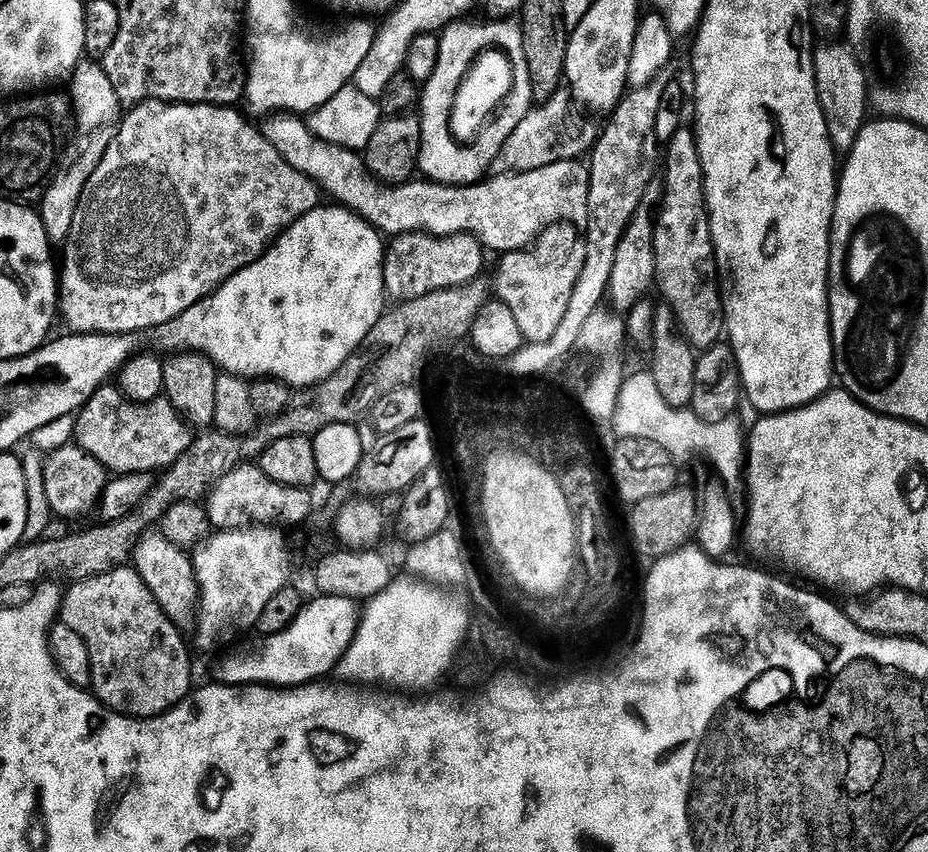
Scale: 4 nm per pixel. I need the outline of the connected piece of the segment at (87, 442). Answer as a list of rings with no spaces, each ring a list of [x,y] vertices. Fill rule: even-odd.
[[[94,395],[84,404],[77,415],[75,441],[84,451],[102,463],[105,469],[115,477],[138,474],[140,472],[159,473],[168,470],[191,445],[194,439],[191,427],[181,419],[179,412],[167,397],[158,396],[145,404],[124,400],[120,406],[120,416],[124,419],[121,426],[112,417],[112,408],[108,401],[102,400],[101,395]]]

